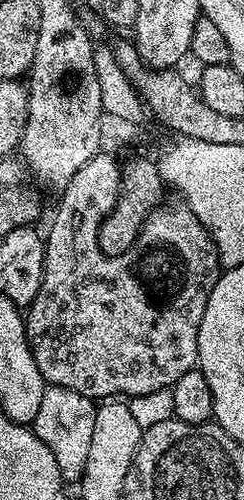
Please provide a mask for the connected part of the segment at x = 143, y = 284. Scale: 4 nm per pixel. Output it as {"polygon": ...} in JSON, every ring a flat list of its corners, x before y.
{"polygon":[[162,202,146,217,137,239,130,245,129,250,119,256,111,256,108,262,99,265,99,269,103,269,103,285,107,285,107,289,103,289,103,285,99,285,99,289,95,289,95,293,99,293,99,297,103,297,103,301,75,301,75,281,71,281,71,249,79,249,79,233,71,233,71,237,75,237,75,241,71,241,71,245,67,245,67,237,63,237,63,229,59,229,59,241,55,241,55,233,49,229,46,230,41,291,37,291,37,299,33,299,33,303,26,306,25,309,28,343,31,345,33,359,36,360,36,365,46,384,69,387,92,399,134,399,141,395,149,395,153,391,170,389,177,379,181,379,181,375,185,375,185,371,196,368,199,359,197,331,201,327,209,295,212,294,212,289,221,272,219,250,215,248,210,233,190,209,183,207,179,209,175,203]]}

